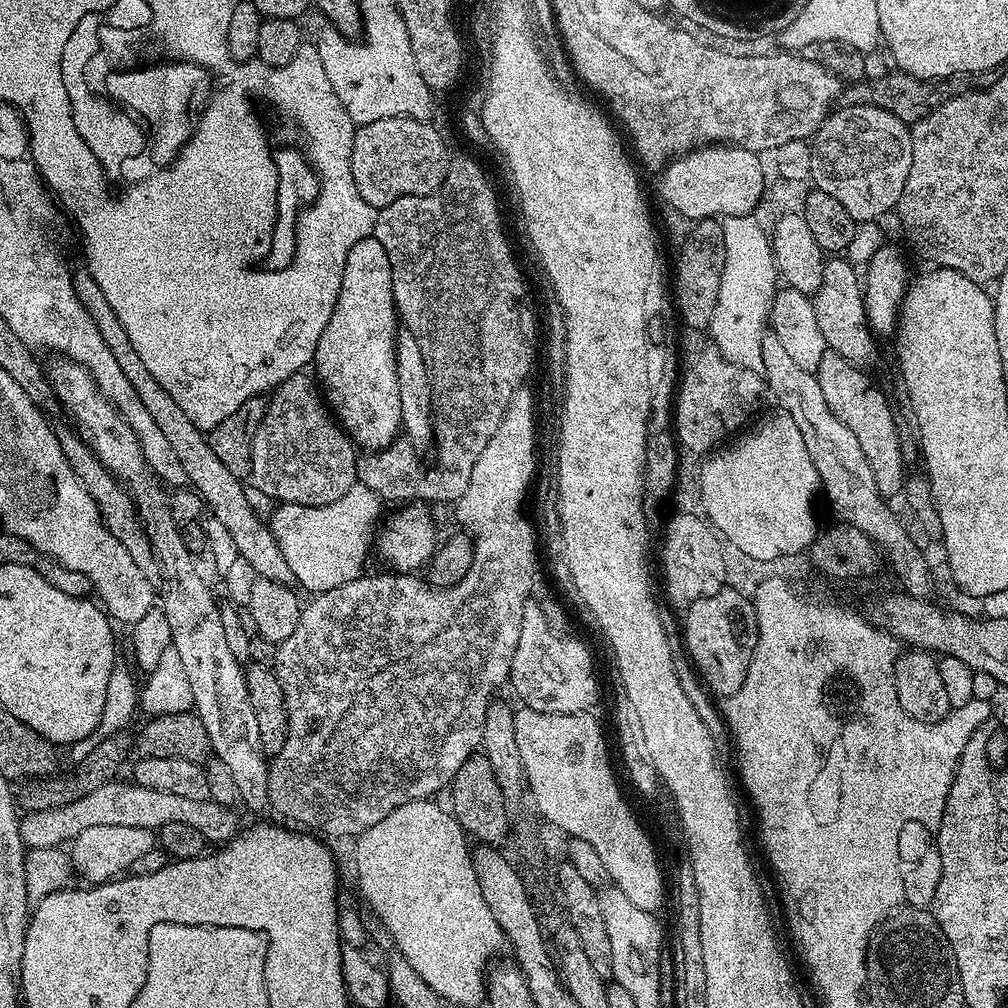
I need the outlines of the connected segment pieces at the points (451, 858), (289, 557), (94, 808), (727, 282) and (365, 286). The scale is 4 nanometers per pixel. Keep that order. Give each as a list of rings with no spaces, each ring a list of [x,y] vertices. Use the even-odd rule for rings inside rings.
[[[435,799],[406,802],[406,806],[398,806],[398,810],[390,810],[390,814],[386,814],[386,818],[382,818],[382,822],[370,826],[370,830],[366,830],[362,835],[355,837],[356,876],[360,879],[361,894],[368,899],[369,906],[376,911],[375,919],[383,924],[391,943],[397,944],[395,951],[400,954],[403,953],[406,962],[412,963],[414,970],[418,970],[422,974],[422,980],[430,986],[430,990],[434,990],[452,1006],[476,1004],[479,1000],[481,1003],[486,996],[486,969],[493,957],[497,955],[495,952],[500,947],[503,949],[506,944],[504,931],[498,926],[498,922],[494,922],[494,914],[490,914],[490,906],[486,906],[486,898],[482,898],[482,890],[476,885],[472,853],[467,847],[464,849],[464,840],[466,841],[464,829],[460,827],[460,823],[445,805],[443,808],[442,805],[436,803],[440,802]]]
[[[359,482],[342,498],[321,508],[281,503],[271,513],[270,527],[282,556],[293,571],[295,583],[301,584],[308,594],[315,594],[334,590],[334,586],[365,575],[364,563],[368,552],[370,556],[373,551],[382,520],[380,507],[380,496]]]
[[[115,778],[99,786],[98,790],[72,803],[71,807],[51,808],[46,812],[29,811],[26,816],[21,815],[18,821],[22,842],[28,848],[55,848],[75,840],[78,834],[82,834],[82,830],[86,830],[86,826],[138,826],[158,830],[166,826],[166,822],[184,820],[184,812],[180,812],[184,798],[179,794],[150,790],[150,786],[122,779]]]
[[[755,215],[726,216],[722,238],[726,242],[726,262],[722,266],[722,286],[718,286],[718,306],[710,325],[715,351],[729,364],[740,364],[762,373],[762,338],[772,315],[772,299],[778,291],[778,273],[772,241]]]
[[[375,235],[362,238],[358,242],[354,242],[354,246],[350,246],[350,250],[346,254],[346,266],[342,270],[342,282],[338,290],[338,302],[334,306],[334,310],[330,314],[330,322],[326,322],[326,330],[322,330],[322,338],[318,338],[318,346],[316,347],[316,358],[314,361],[315,379],[318,381],[319,387],[322,389],[322,395],[328,407],[334,413],[336,420],[345,432],[351,437],[354,445],[364,450],[383,450],[389,448],[393,440],[401,435],[402,425],[402,401],[398,398],[398,370],[396,369],[396,334],[398,331],[398,313],[396,303],[394,302],[394,294],[392,293],[392,271],[390,270],[390,258],[386,258],[386,250],[382,250],[382,242],[378,242]]]

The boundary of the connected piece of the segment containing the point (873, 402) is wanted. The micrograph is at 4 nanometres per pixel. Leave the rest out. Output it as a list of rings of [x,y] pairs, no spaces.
[[[831,350],[821,355],[814,371],[830,410],[854,430],[854,438],[858,438],[862,454],[866,454],[866,462],[870,462],[870,470],[874,470],[874,482],[880,493],[886,498],[899,497],[906,477],[904,452],[900,449],[900,432],[896,429],[896,416],[887,394],[867,376],[869,373],[865,369],[846,362],[846,358]]]

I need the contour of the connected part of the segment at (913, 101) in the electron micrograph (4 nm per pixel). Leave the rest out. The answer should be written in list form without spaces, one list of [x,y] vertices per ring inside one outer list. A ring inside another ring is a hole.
[[[1002,66],[992,67],[984,71],[964,71],[945,80],[922,80],[910,72],[891,70],[888,74],[872,76],[851,83],[846,90],[846,102],[850,105],[876,105],[879,108],[890,110],[896,117],[901,118],[905,124],[911,126],[920,121],[926,114],[937,108],[951,96],[960,97],[962,94],[974,90],[986,89],[994,86],[1002,78],[1005,69]]]

